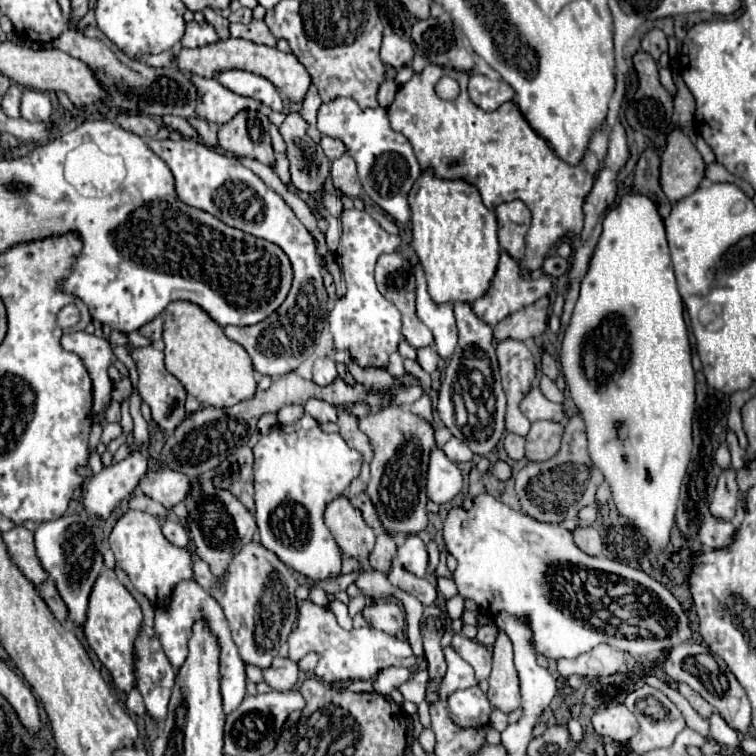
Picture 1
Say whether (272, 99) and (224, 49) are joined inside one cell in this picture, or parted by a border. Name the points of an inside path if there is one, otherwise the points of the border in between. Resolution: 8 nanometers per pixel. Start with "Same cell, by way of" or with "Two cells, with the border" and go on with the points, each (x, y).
Two cells, with the border (216, 78), (225, 70), (246, 70), (247, 72), (267, 78), (269, 82), (273, 83), (273, 86), (277, 88), (284, 99)

